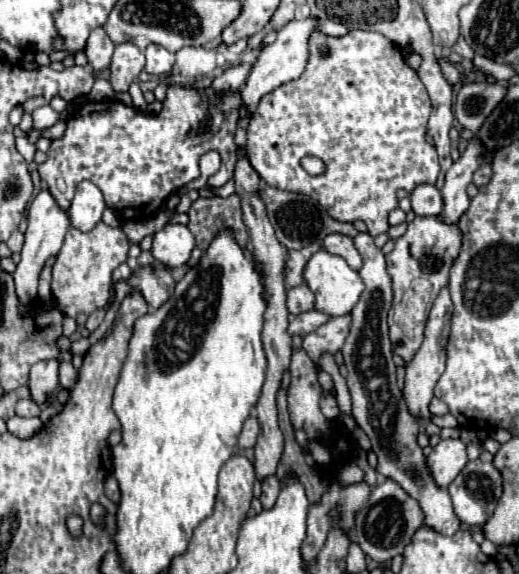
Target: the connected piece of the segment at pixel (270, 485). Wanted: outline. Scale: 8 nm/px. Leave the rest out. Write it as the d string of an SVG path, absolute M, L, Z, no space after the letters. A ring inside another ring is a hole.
M268 475L268 477L264 477L264 481L262 481L262 495L260 495L260 501L262 501L262 505L264 505L266 509L270 509L270 507L276 503L278 493L280 493L280 481L278 481L278 477L276 477L276 475Z

